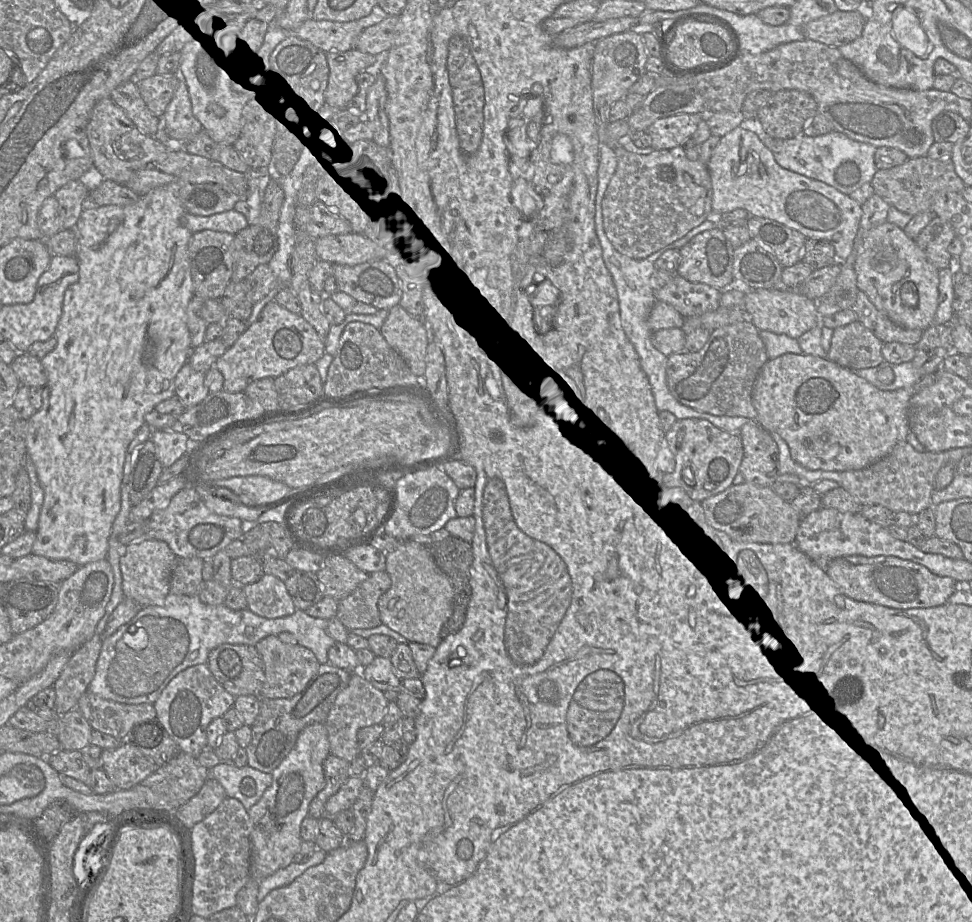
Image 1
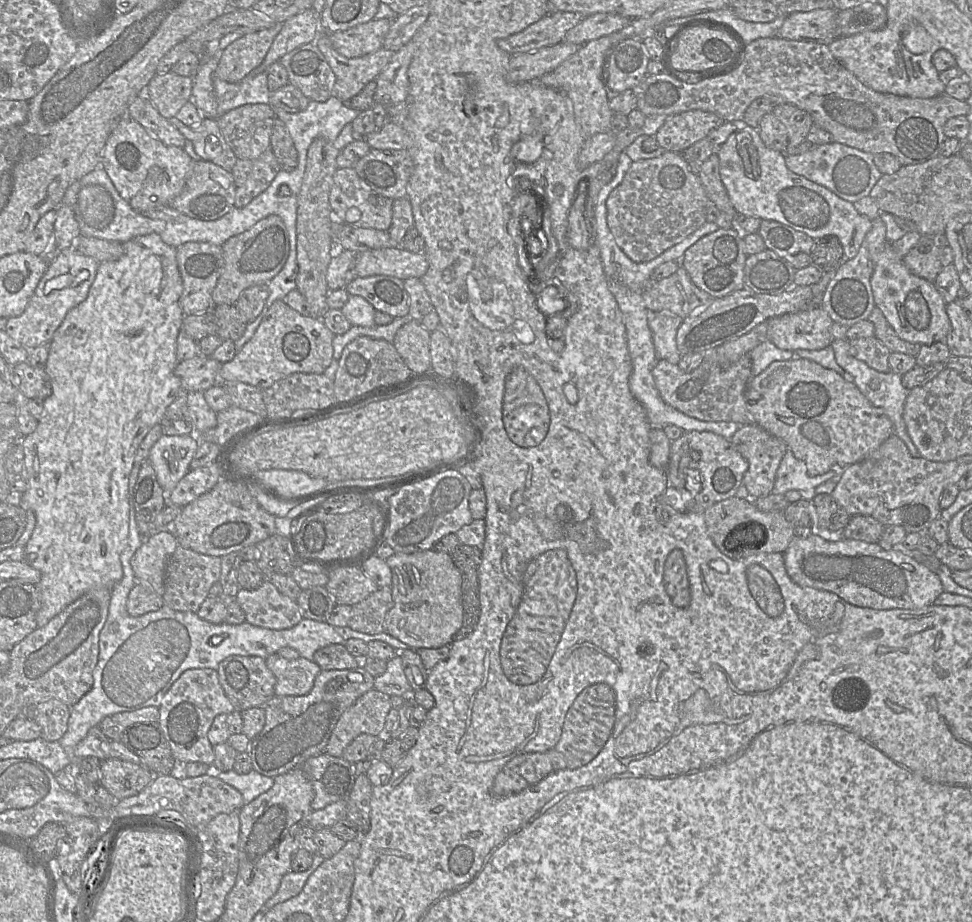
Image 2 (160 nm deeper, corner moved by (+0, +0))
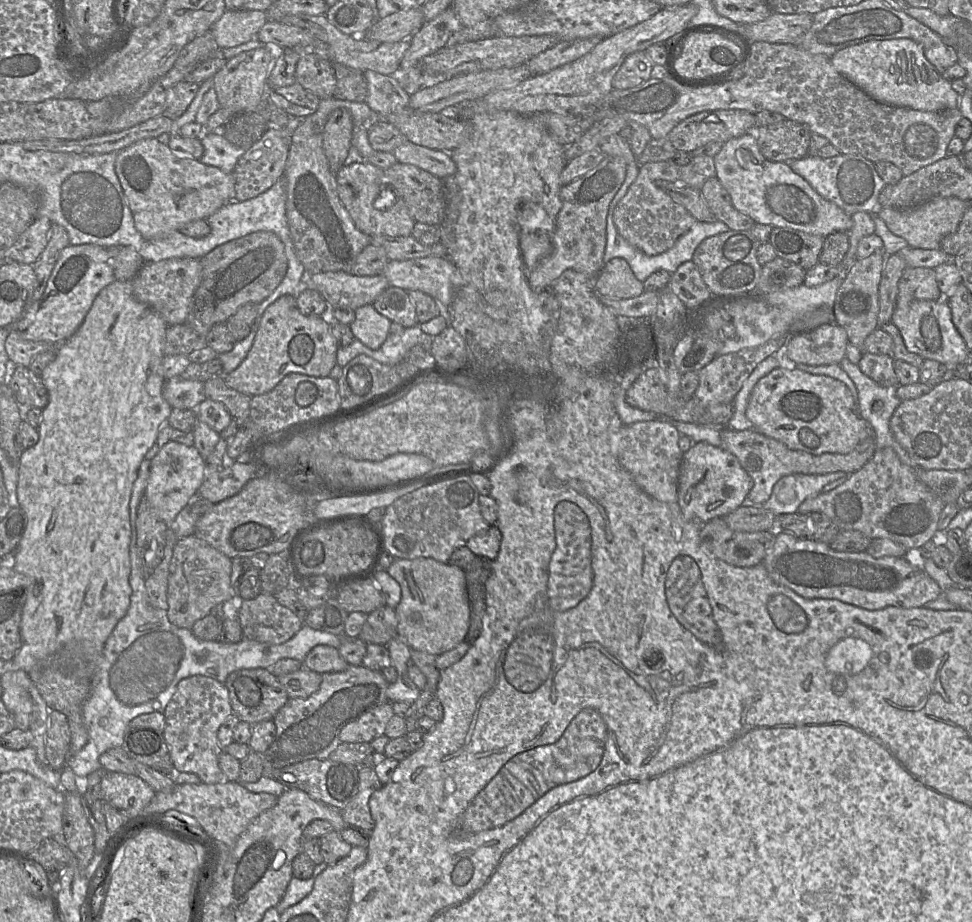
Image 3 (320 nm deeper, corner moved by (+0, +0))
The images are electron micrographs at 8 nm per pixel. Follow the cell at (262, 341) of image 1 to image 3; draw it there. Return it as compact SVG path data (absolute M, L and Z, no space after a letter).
M284 295L264 312L255 339L246 358L231 373L223 375L225 383L250 397L271 391L286 375L299 373L324 378L336 362L338 344L330 332L328 317L305 316L296 303L296 295Z

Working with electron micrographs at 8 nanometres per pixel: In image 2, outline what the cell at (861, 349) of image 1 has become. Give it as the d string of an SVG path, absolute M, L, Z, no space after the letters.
M863 337L849 340L851 355L879 372L889 372L890 350L877 338Z

